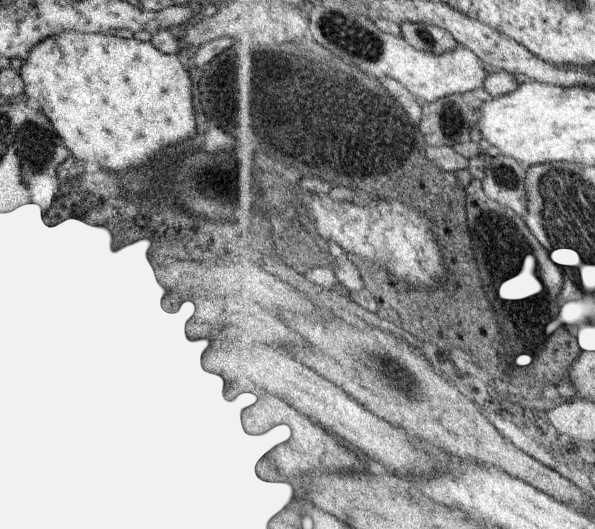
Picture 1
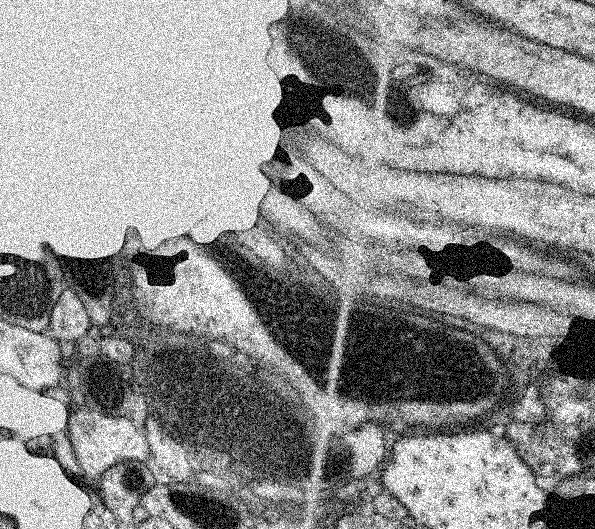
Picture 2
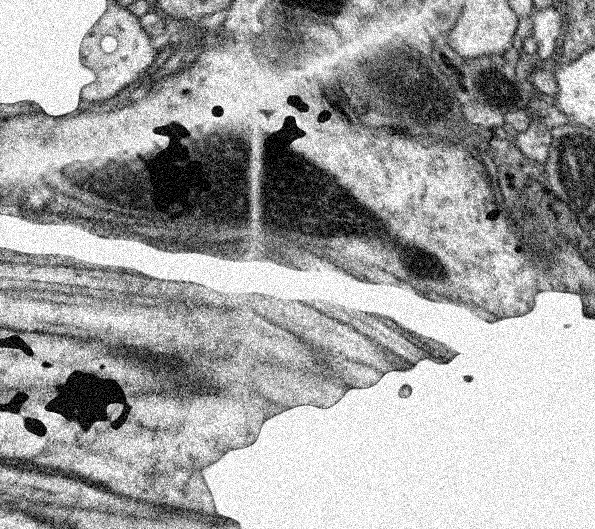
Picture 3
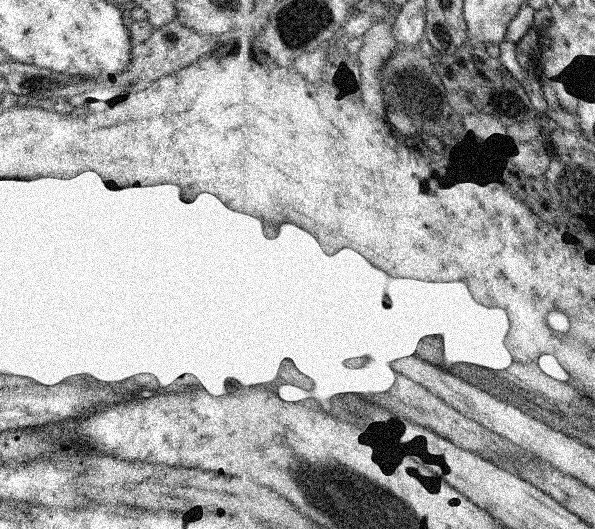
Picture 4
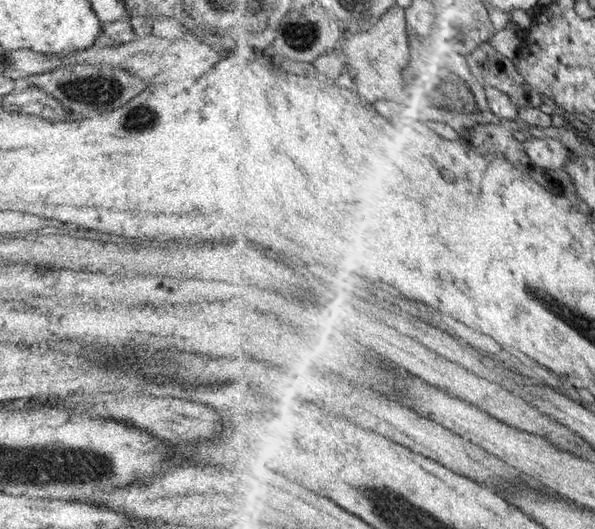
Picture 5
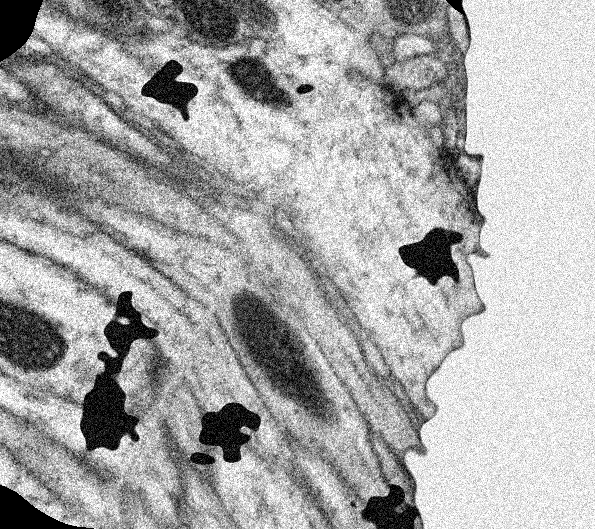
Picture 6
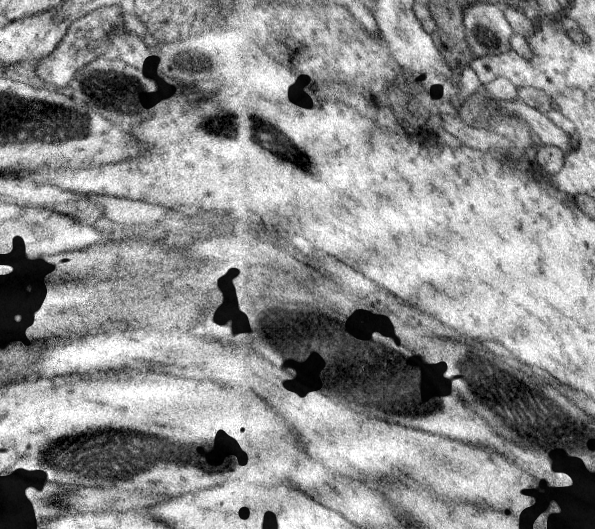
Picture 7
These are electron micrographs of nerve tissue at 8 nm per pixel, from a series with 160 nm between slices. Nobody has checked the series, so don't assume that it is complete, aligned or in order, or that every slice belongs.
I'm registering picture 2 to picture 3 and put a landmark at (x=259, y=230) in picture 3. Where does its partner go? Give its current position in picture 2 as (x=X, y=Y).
(x=343, y=290)

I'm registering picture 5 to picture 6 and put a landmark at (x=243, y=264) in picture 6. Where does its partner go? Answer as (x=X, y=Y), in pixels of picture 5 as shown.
(x=246, y=298)

